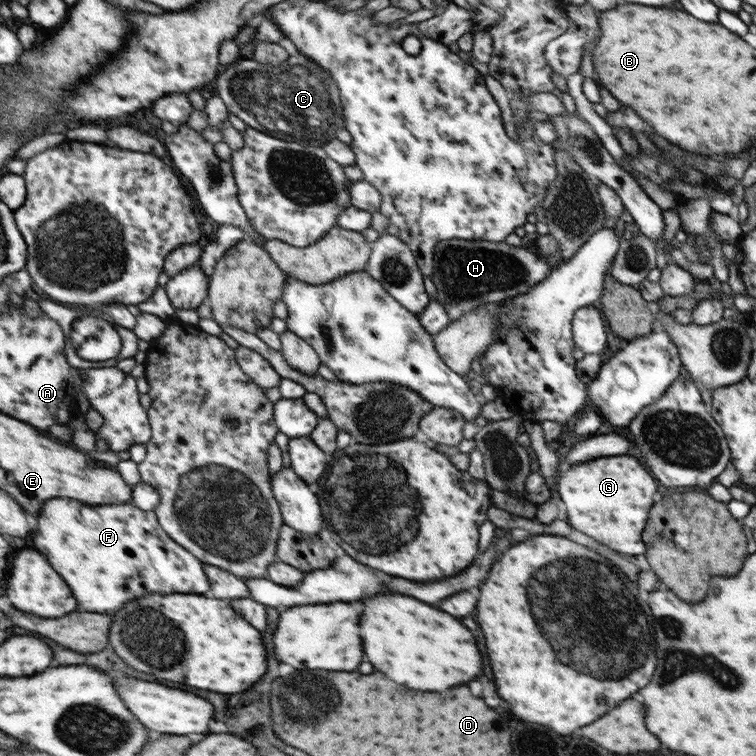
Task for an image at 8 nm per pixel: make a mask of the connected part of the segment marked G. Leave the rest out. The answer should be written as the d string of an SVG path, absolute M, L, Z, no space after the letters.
M639 456L597 457L579 464L571 463L559 472L556 491L565 506L571 529L587 534L615 552L635 557L645 554L641 530L645 528L651 506L659 500L659 480L651 478L649 468Z

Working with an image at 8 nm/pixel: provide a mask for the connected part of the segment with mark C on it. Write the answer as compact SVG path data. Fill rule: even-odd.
M284 40L282 45L287 51L287 60L267 71L253 58L239 58L226 65L215 77L215 92L228 112L235 114L247 127L300 146L322 147L335 138L337 129L344 129L339 90L323 68L297 52L291 40Z

